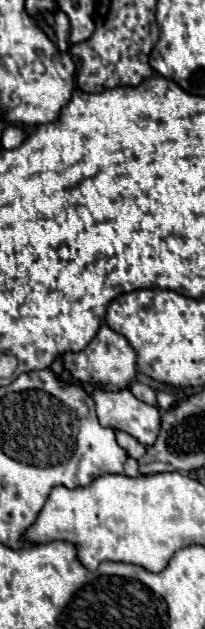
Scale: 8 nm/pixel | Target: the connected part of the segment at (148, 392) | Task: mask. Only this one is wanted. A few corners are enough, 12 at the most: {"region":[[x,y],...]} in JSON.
{"region":[[133,381],[129,385],[139,401],[157,405],[155,391],[147,385]]}

